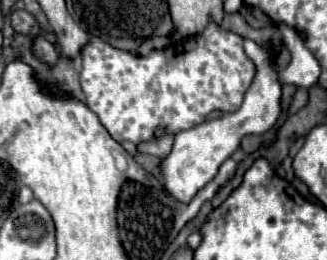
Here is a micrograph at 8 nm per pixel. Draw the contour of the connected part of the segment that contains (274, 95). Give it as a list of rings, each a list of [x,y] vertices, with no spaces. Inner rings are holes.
[[[244,39],[244,51],[246,55],[256,63],[256,77],[250,85],[250,89],[244,95],[244,103],[232,111],[232,113],[224,113],[218,119],[212,121],[204,121],[202,125],[196,125],[192,129],[180,131],[174,137],[174,147],[172,153],[162,161],[162,171],[164,171],[164,187],[168,189],[168,193],[182,201],[188,203],[208,181],[214,179],[214,175],[218,173],[220,165],[232,157],[232,153],[240,147],[242,137],[246,135],[262,135],[266,131],[270,131],[276,121],[282,115],[282,85],[276,79],[276,71],[270,67],[270,53],[264,51],[258,43]]]

